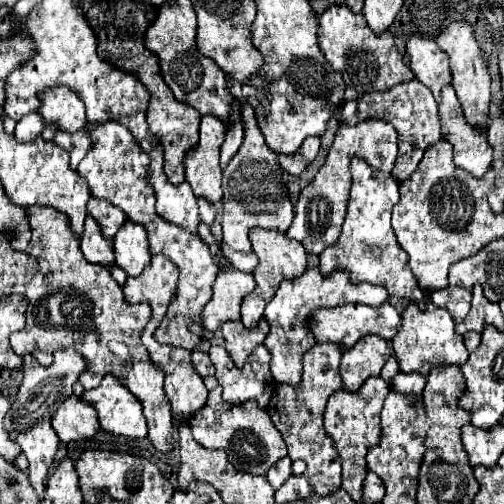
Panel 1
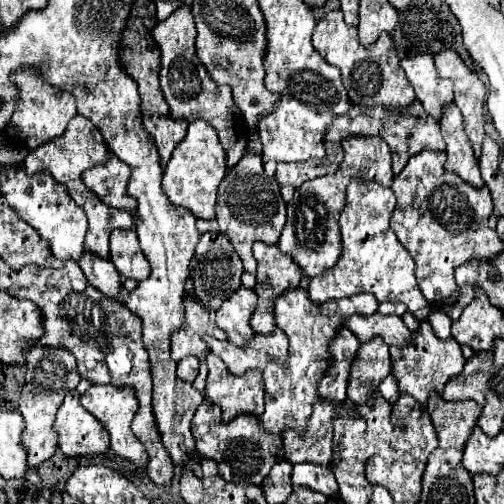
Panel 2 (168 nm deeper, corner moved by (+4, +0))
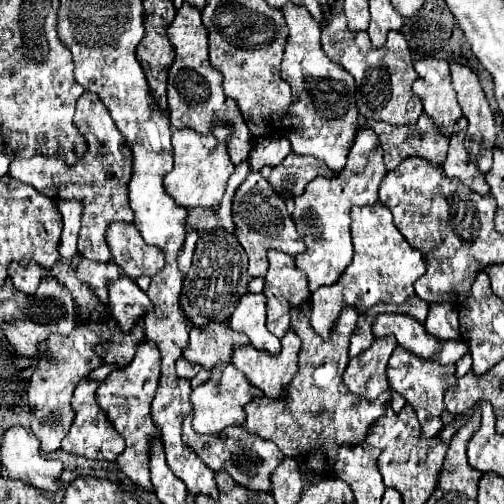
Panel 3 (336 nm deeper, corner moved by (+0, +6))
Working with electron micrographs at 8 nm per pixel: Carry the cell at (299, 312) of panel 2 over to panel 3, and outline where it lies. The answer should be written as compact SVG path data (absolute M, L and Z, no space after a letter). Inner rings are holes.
M293 306L291 328L301 338L299 370L285 388L285 398L275 400L269 396L255 396L245 406L245 428L249 432L255 432L263 440L275 442L285 456L295 458L297 464L303 466L299 468L301 474L315 470L321 476L331 476L337 448L341 444L359 444L361 440L365 440L369 426L385 412L385 402L391 400L391 394L385 392L385 396L379 396L371 403L351 394L343 384L343 372L349 360L349 338L359 316L361 312L357 312L357 308L347 306L333 324L329 340L321 340L321 336L309 326L305 312L299 306Z

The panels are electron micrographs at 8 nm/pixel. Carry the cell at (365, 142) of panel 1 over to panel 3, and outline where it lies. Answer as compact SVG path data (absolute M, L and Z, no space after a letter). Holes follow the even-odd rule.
M361 128L355 136L347 164L341 170L341 174L335 180L325 180L317 176L305 186L305 192L295 198L293 222L305 242L305 252L297 254L295 262L297 268L301 268L307 274L311 292L317 290L319 286L337 282L343 270L349 266L349 260L353 258L353 244L349 234L351 224L349 210L351 206L373 204L377 200L377 190L385 174L387 168L383 162L383 148L377 140L377 134L369 128Z

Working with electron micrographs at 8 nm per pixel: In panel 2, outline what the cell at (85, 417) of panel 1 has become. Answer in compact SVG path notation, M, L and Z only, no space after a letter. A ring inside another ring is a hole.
M77 390L65 396L57 412L55 430L59 434L59 448L65 456L97 456L109 450L107 430L79 404Z

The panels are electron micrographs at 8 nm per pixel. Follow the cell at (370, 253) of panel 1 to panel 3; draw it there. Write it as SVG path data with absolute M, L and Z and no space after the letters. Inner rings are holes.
M379 200L371 206L355 206L351 210L351 236L355 246L353 262L335 284L321 286L311 294L311 326L323 338L329 336L333 322L345 306L355 306L359 312L365 312L377 302L403 304L415 296L413 284L425 274L423 254L413 250L413 246L401 236L401 232L393 226L389 208Z

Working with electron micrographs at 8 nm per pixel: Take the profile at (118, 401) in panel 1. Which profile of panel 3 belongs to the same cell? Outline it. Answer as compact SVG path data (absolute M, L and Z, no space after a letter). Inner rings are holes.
M145 340L145 344L137 348L129 368L113 370L97 388L97 404L105 410L115 430L125 438L125 450L119 454L117 464L135 484L147 490L153 490L149 474L149 440L157 436L157 428L153 428L153 422L149 420L149 408L159 384L159 366L161 360L157 346L151 340Z

